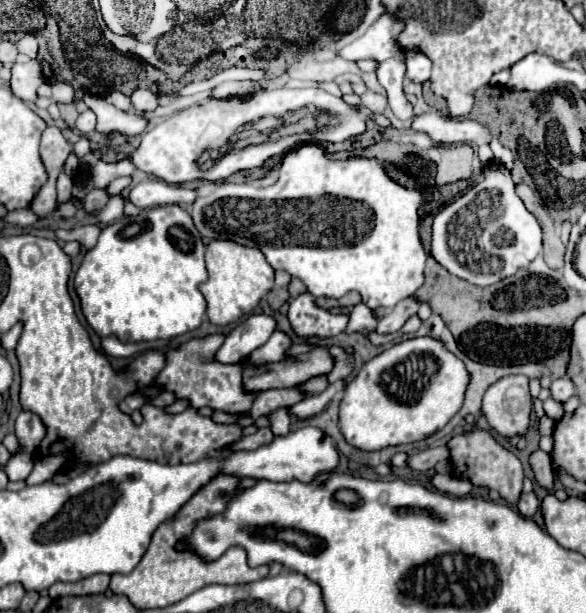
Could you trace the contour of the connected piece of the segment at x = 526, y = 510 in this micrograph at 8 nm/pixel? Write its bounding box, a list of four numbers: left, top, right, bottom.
[517,492,539,516]

